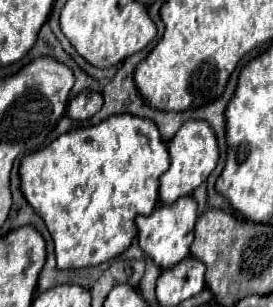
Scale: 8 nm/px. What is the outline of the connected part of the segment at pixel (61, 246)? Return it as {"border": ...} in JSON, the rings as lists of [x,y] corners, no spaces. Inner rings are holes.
{"border":[[[124,113],[112,115],[102,123],[106,125],[98,127],[102,129],[102,137],[98,137],[100,143],[96,143],[96,125],[76,131],[72,129],[60,135],[48,147],[26,155],[20,163],[20,191],[32,205],[32,209],[36,209],[36,213],[44,219],[52,235],[58,269],[80,269],[100,265],[124,253],[136,237],[136,215],[146,215],[154,211],[158,203],[160,175],[170,165],[168,149],[154,121]]]}

